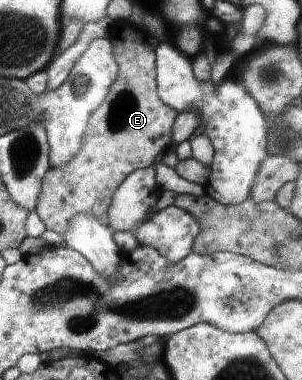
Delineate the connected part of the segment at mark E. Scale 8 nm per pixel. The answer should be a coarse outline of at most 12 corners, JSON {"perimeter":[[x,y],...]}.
{"perimeter":[[113,20],[118,77],[35,211],[65,235],[108,224],[115,190],[172,142],[154,50]]}

